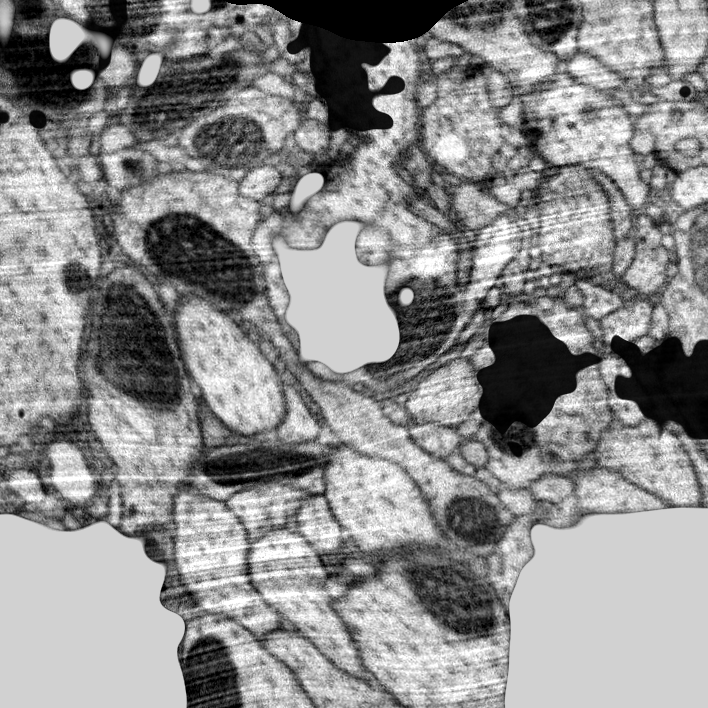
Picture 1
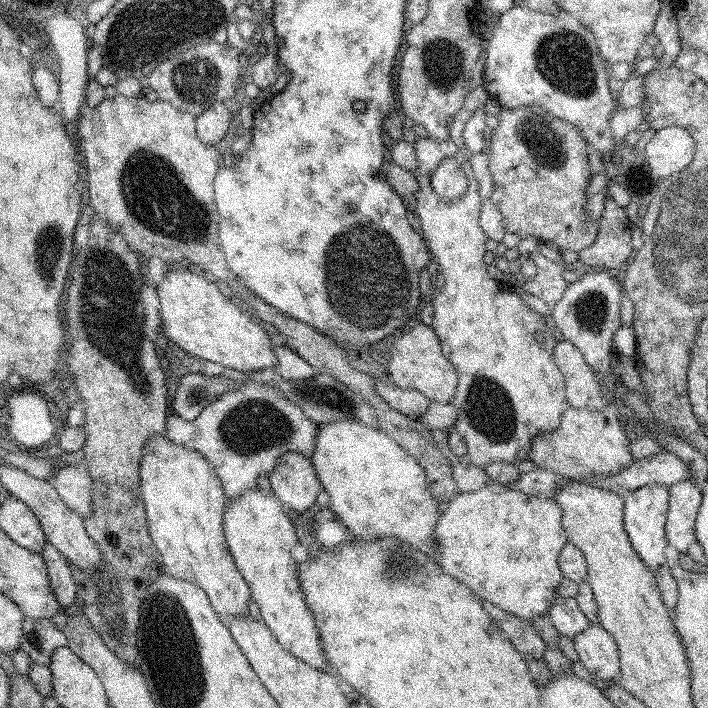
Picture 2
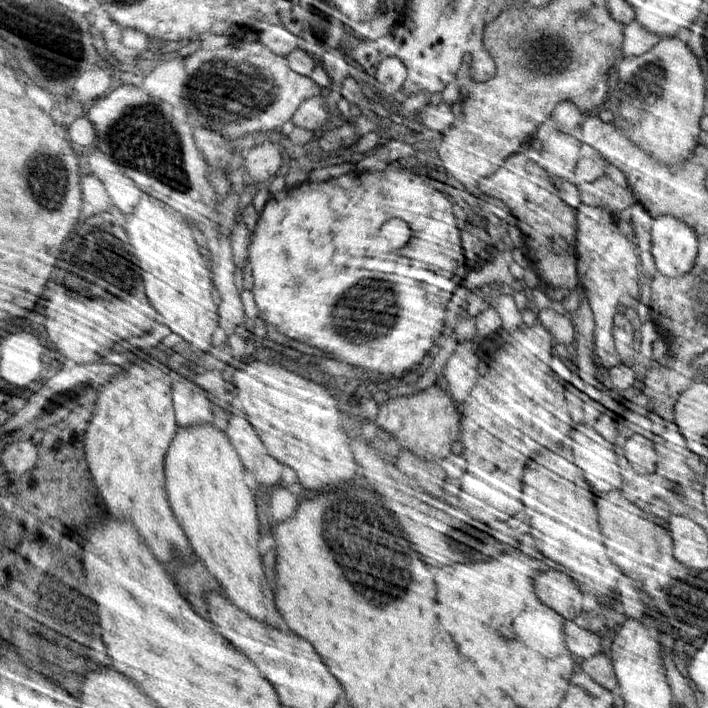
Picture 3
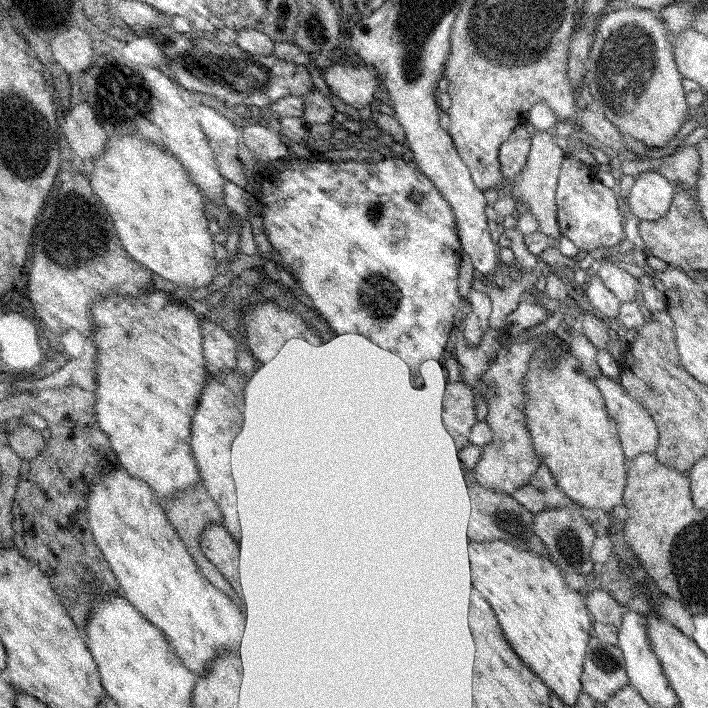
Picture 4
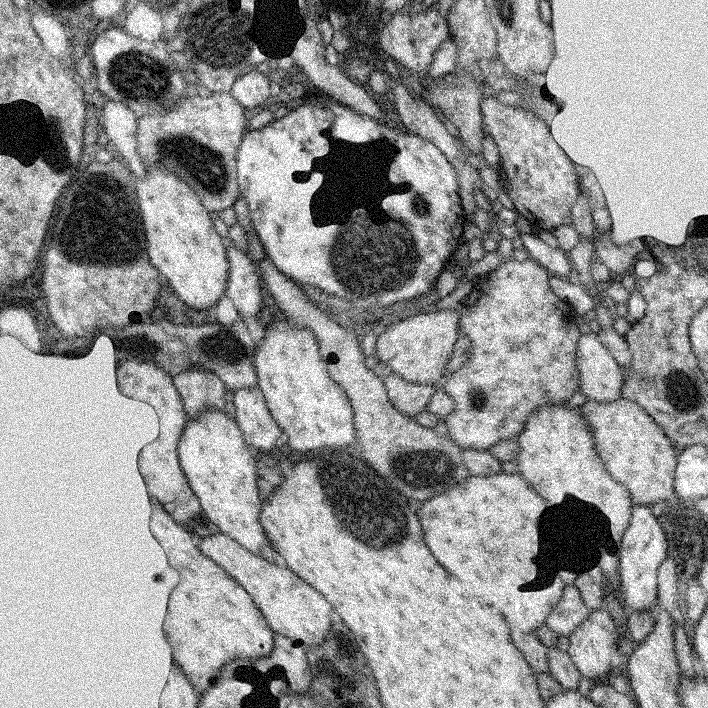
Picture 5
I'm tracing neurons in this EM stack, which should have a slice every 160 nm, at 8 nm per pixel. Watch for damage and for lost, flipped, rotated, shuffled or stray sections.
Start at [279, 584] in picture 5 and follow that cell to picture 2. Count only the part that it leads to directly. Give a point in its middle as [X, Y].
[310, 700]

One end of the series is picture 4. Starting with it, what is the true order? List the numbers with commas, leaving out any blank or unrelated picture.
4, 3, 5, 1, 2

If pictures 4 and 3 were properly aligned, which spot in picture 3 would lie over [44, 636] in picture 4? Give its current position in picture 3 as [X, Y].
[22, 667]

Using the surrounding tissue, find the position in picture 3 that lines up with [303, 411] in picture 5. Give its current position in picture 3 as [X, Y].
[308, 467]

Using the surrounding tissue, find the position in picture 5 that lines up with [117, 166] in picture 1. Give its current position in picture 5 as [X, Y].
[109, 67]

